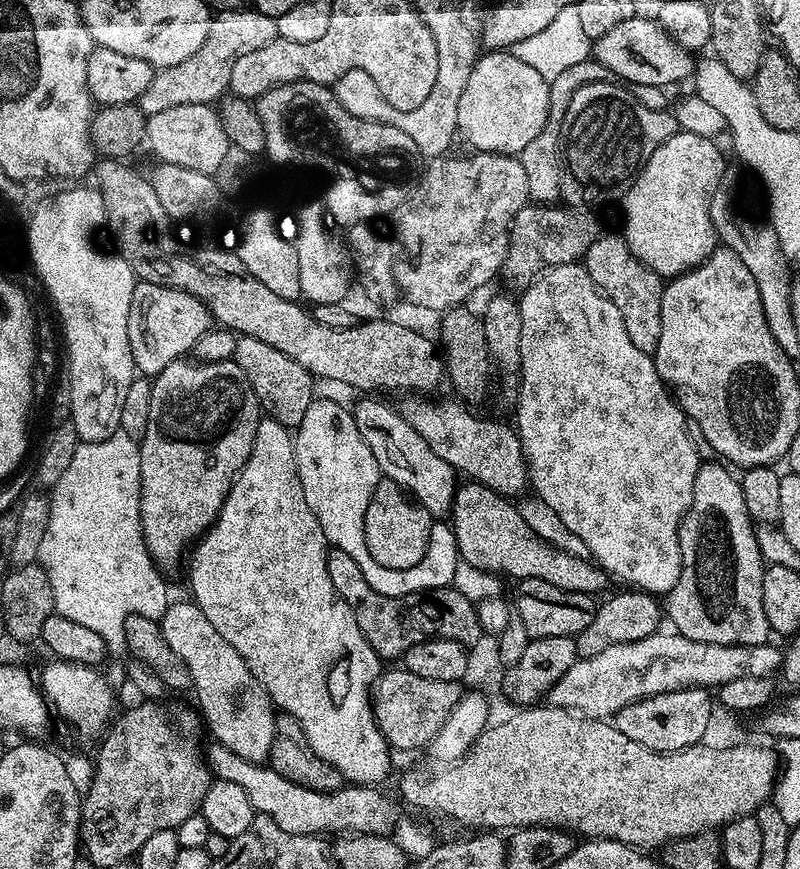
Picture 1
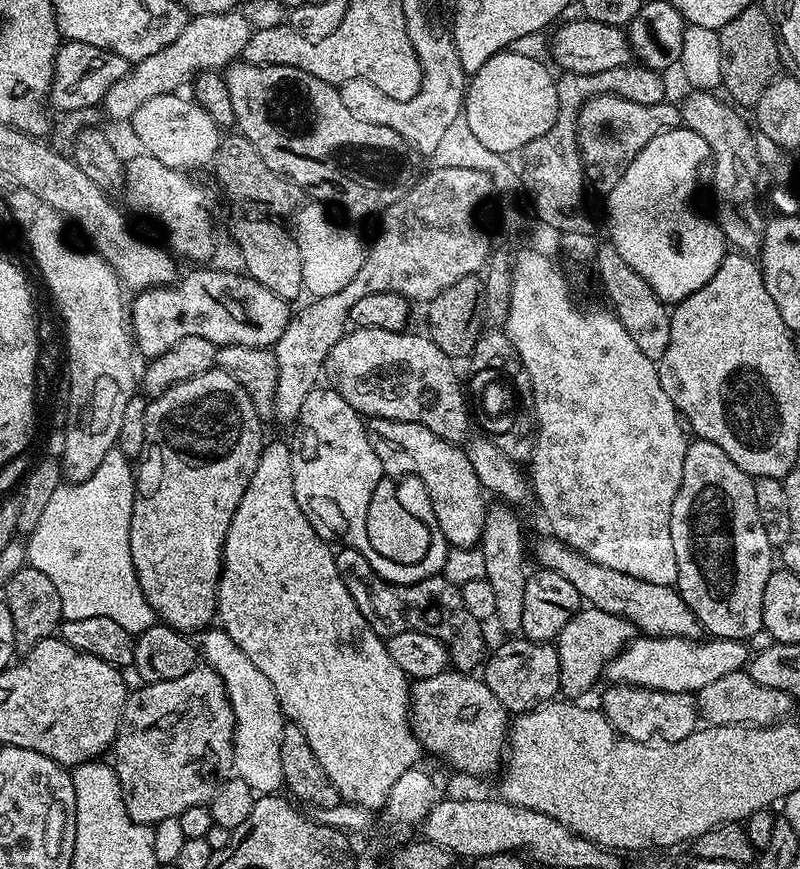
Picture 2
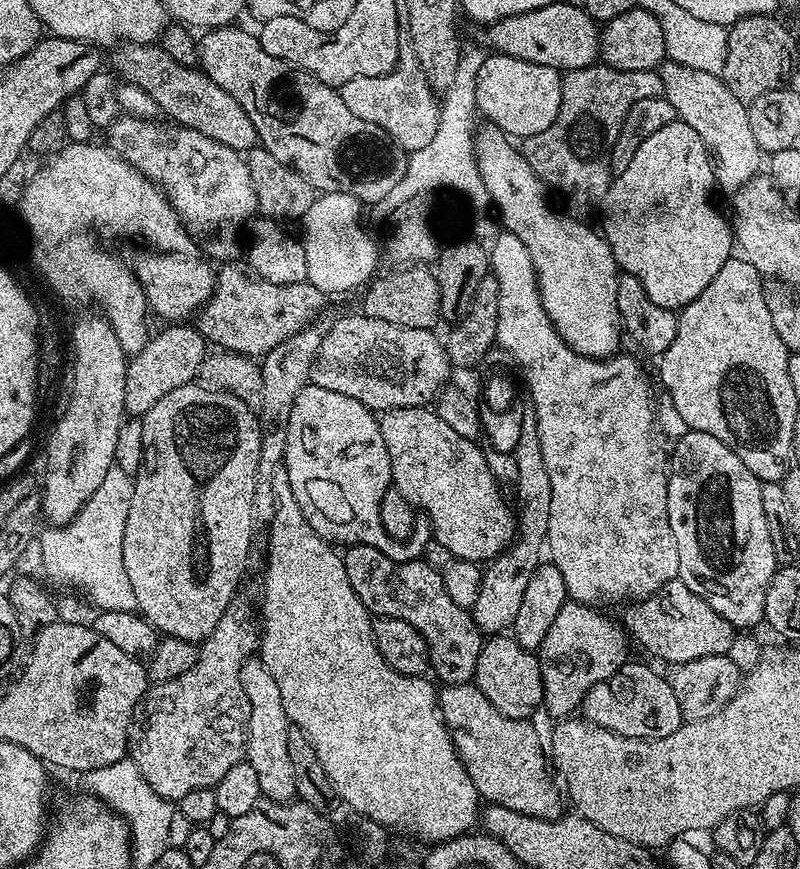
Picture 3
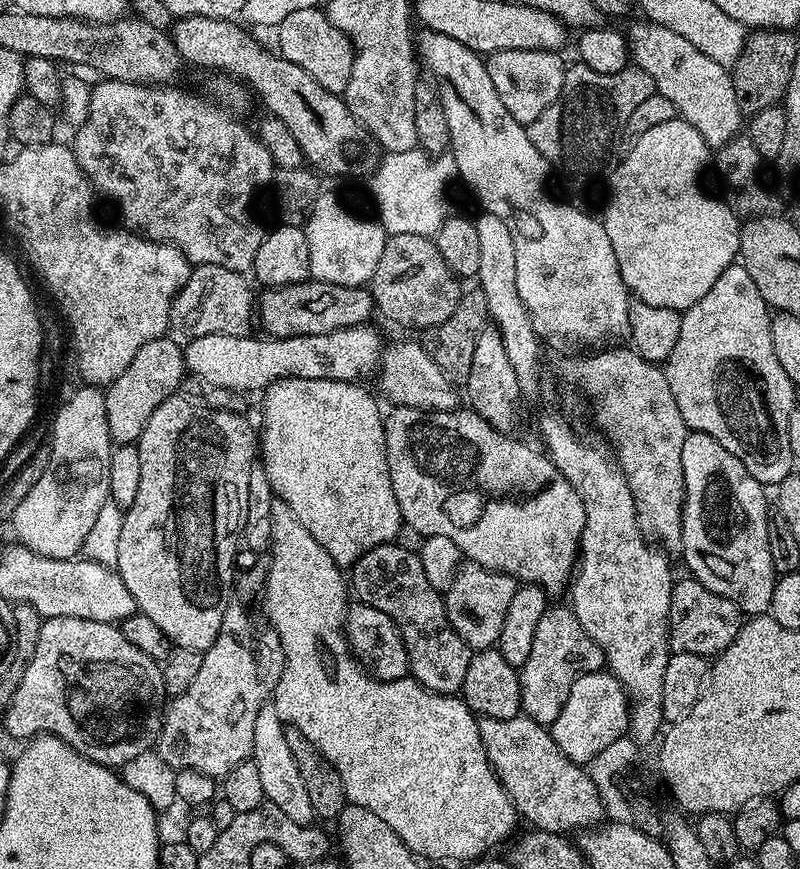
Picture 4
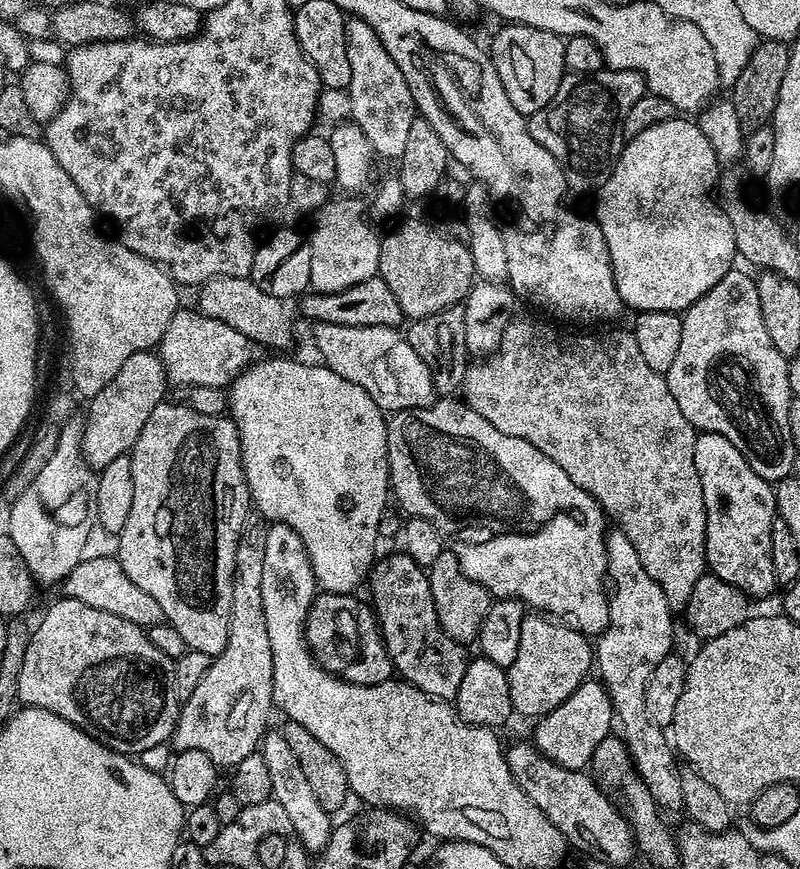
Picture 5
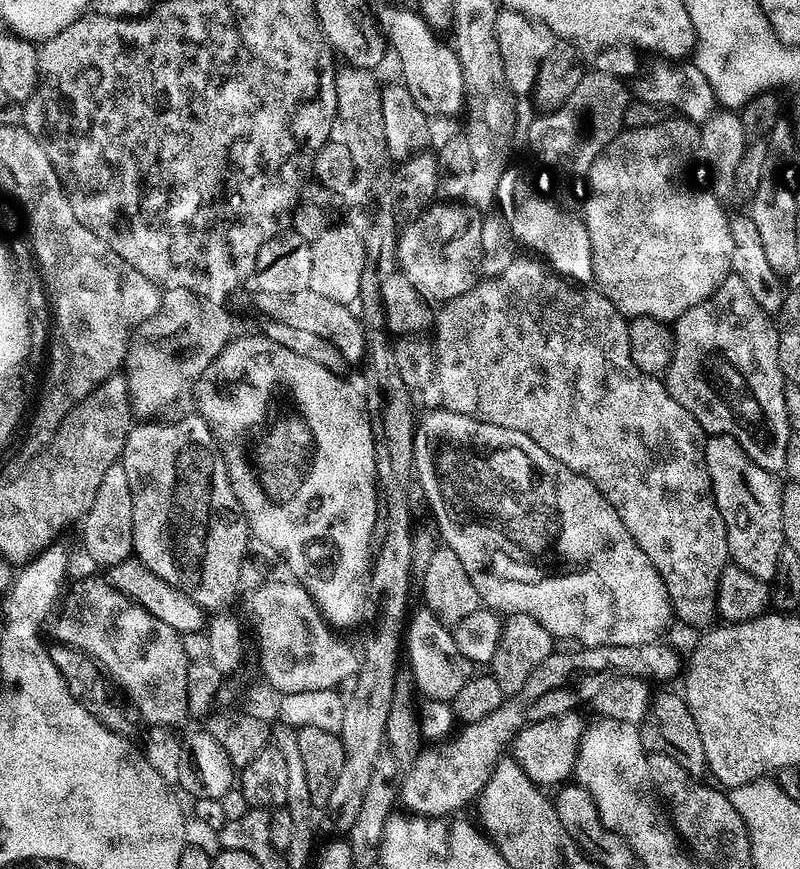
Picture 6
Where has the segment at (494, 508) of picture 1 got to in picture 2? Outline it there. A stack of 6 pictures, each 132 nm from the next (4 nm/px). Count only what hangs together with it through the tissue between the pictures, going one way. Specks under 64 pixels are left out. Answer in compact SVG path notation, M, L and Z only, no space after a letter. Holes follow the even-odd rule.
M551 534L545 536L545 540L540 540L536 544L537 565L546 570L554 570L554 574L562 574L562 578L566 578L566 582L571 582L574 590L578 590L591 607L617 615L620 619L628 619L636 627L637 633L645 636L701 639L702 629L698 618L694 610L686 606L686 602L675 587L651 584L642 578L622 574L622 570L610 570L610 566L594 564L581 552L566 546L555 536Z

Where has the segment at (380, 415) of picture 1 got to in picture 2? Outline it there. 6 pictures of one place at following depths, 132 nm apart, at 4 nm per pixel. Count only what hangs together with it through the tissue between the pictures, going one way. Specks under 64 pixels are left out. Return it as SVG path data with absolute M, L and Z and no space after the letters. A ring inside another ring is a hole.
M374 416L367 421L366 427L370 446L374 446L374 454L378 454L389 477L417 475L422 478L426 490L430 492L434 515L441 527L441 537L445 541L448 539L447 543L454 548L477 547L481 543L489 505L478 474L474 474L474 466L470 466L467 451L414 422Z

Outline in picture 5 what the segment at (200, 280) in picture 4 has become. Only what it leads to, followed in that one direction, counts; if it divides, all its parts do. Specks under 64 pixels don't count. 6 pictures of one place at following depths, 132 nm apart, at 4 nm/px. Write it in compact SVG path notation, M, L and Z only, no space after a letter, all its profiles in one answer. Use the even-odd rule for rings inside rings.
M216 276L199 285L200 304L198 310L203 316L226 322L238 334L246 334L253 345L265 344L268 348L288 348L292 344L292 316L288 304L274 294L266 294L253 280L246 276Z

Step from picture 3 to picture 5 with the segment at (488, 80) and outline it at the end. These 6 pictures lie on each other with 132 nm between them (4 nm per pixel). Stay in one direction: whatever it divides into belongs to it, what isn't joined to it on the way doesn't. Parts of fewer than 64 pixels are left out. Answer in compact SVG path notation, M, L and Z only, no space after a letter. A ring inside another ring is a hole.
M508 22L500 27L504 28L497 30L492 48L490 47L492 64L510 102L514 102L514 110L527 118L542 110L542 106L546 106L546 102L554 98L558 86L565 78L564 40L552 32L525 24Z

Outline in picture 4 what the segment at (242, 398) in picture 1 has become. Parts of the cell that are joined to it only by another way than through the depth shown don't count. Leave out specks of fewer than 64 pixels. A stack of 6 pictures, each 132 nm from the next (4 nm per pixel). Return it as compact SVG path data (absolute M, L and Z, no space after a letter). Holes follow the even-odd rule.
M177 394L171 396L166 402L162 402L158 406L158 410L154 410L154 414L150 414L150 422L146 422L146 430L142 430L139 440L135 443L142 465L142 478L138 485L138 494L134 497L134 506L130 506L123 513L124 521L121 534L118 535L118 554L114 567L120 573L122 582L126 582L126 590L130 590L130 594L134 594L137 609L143 616L152 619L162 629L162 634L166 634L166 638L172 641L177 648L205 652L214 642L214 638L218 638L222 626L222 614L226 614L228 595L232 593L234 565L238 560L238 545L241 543L246 522L246 510L248 509L246 486L250 486L250 470L258 460L258 432L254 424L252 428L248 418L247 415L239 412L208 408L204 404L197 404L187 395Z

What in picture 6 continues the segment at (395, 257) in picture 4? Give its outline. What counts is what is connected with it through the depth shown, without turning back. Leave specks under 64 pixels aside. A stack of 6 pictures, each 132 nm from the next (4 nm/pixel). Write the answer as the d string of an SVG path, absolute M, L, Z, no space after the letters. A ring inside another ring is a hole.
M436 202L399 229L396 262L399 271L425 302L443 306L475 288L481 279L482 230L485 225L456 202Z

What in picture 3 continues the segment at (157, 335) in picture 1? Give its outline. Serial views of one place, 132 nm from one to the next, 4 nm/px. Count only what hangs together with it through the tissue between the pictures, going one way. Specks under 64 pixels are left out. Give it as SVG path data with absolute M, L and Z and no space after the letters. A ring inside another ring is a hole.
M228 262L215 273L216 287L212 298L198 313L198 327L205 341L212 340L217 349L243 356L263 358L274 346L286 342L298 330L315 324L327 306L329 297L318 286L275 284L257 276L247 262Z

